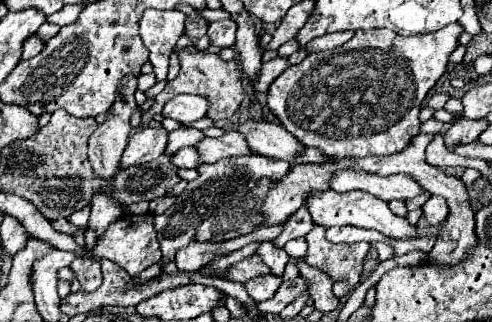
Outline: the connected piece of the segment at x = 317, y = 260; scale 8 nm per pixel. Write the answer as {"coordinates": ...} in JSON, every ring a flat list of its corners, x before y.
{"coordinates":[[316,225,308,235,308,251,304,255,304,261,312,267,318,267,320,271,326,271,332,277,332,293,334,297,344,297,348,291,352,291,362,275,362,263,366,259,366,253,370,249,370,243,358,243,358,245,338,245,326,243,324,227]]}

